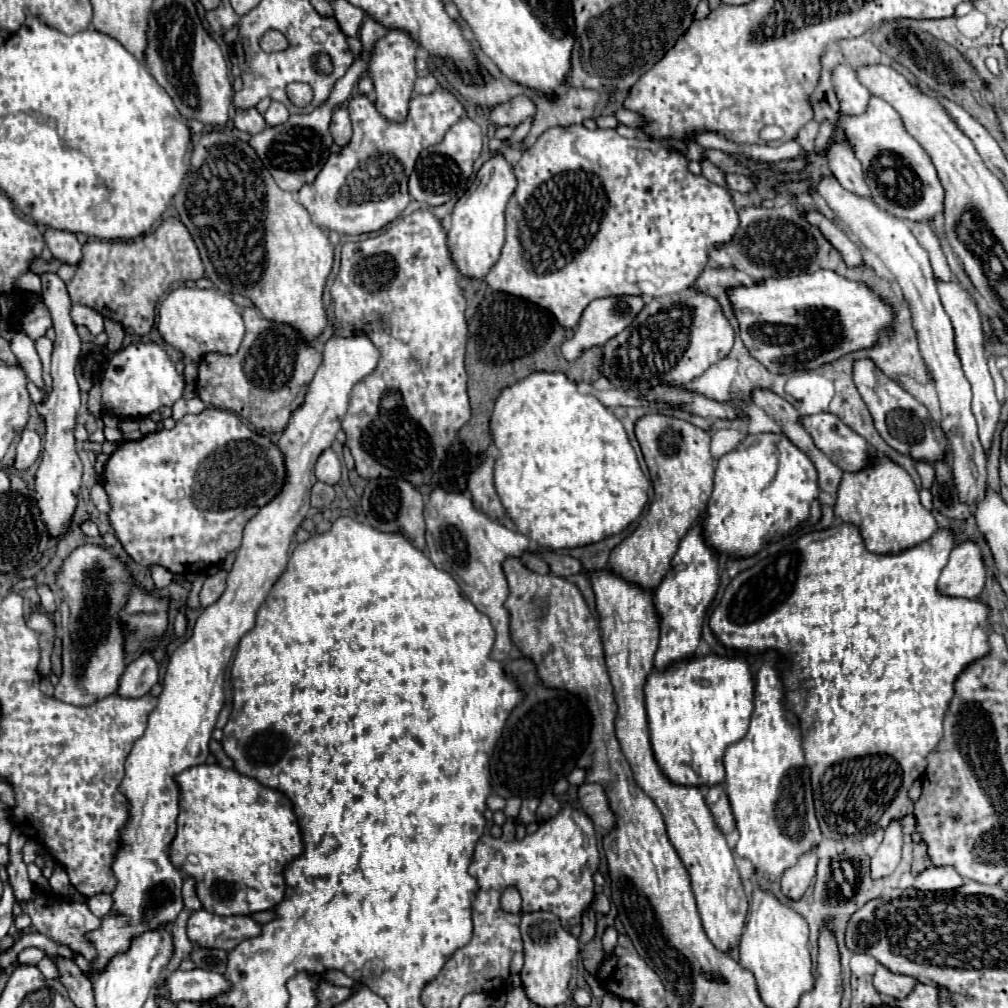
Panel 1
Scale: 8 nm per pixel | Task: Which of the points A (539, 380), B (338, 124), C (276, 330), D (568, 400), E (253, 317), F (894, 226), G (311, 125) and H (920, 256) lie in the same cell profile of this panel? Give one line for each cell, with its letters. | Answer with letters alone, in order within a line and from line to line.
A D
B
C E
F H
G

